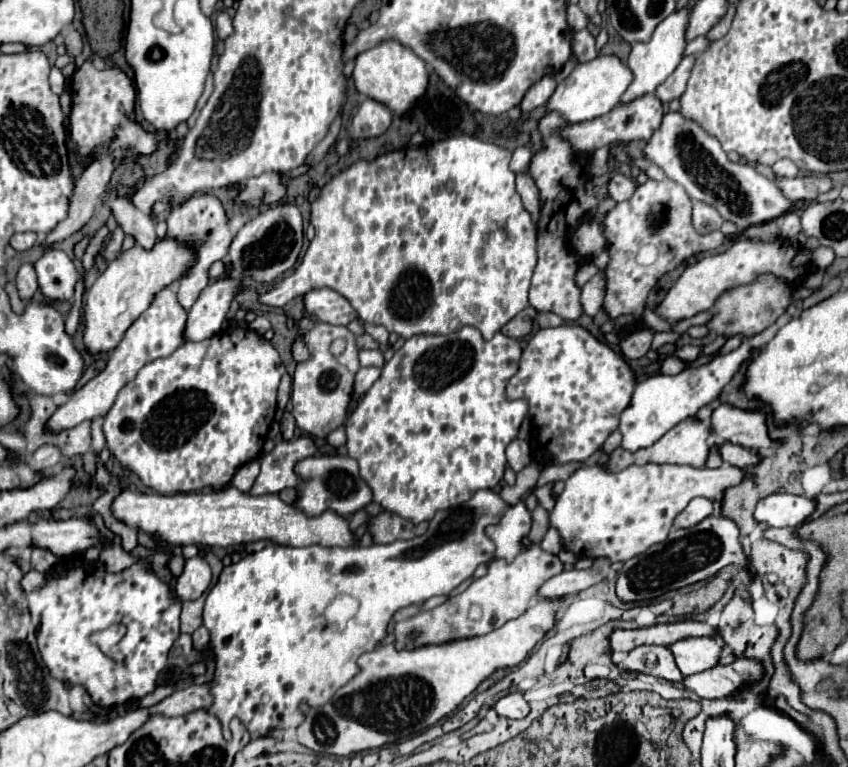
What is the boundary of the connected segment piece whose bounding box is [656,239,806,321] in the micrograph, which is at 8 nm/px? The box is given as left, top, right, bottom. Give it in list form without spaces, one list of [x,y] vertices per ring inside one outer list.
[[[778,239],[778,241],[772,241],[772,243],[738,241],[724,253],[704,257],[704,259],[696,261],[694,265],[688,265],[684,269],[684,273],[678,277],[678,281],[670,287],[664,301],[656,307],[656,313],[666,321],[688,319],[688,317],[692,317],[700,311],[708,311],[714,305],[716,297],[722,295],[724,291],[728,291],[736,285],[752,283],[756,279],[756,275],[760,275],[760,273],[772,273],[772,275],[786,279],[788,283],[796,283],[804,277],[804,271],[806,271],[804,267],[792,267],[790,265],[790,261],[796,253],[798,253],[798,249],[786,239]]]

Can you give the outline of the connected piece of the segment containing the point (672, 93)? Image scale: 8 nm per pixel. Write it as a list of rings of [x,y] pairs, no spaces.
[[[684,57],[680,61],[680,65],[676,67],[676,71],[656,89],[656,97],[660,101],[666,101],[666,103],[670,103],[672,99],[680,97],[684,93],[684,89],[686,89],[686,81],[690,77],[692,65],[694,65],[694,57]]]

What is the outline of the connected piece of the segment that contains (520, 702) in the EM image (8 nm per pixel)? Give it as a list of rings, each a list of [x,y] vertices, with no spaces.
[[[508,693],[504,697],[500,697],[494,707],[492,707],[500,717],[508,717],[508,719],[522,719],[528,715],[530,707],[524,701],[524,697],[520,693]]]

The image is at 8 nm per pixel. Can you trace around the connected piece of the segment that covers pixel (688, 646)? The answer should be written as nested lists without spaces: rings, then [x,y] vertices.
[[[690,637],[668,645],[682,675],[706,671],[718,663],[724,641],[718,637]]]

